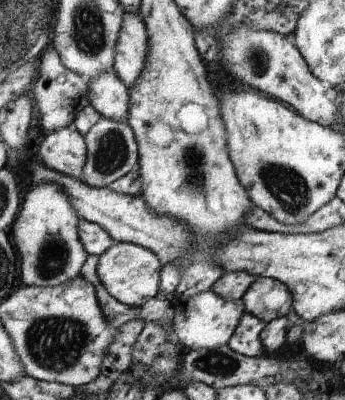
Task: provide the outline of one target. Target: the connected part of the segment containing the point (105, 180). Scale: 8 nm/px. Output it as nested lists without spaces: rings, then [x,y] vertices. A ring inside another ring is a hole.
[[[102,116],[100,122],[88,132],[86,138],[88,164],[84,168],[84,174],[80,177],[84,182],[88,182],[96,188],[109,187],[138,166],[140,160],[139,144],[130,123]]]

